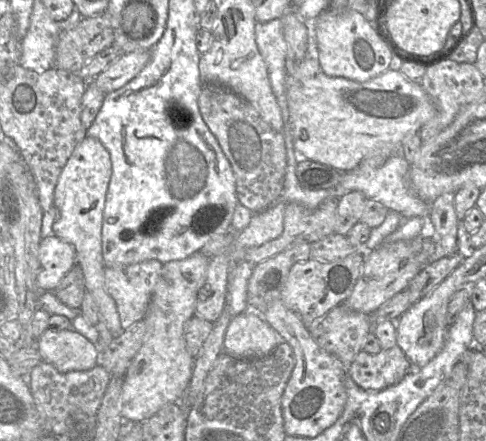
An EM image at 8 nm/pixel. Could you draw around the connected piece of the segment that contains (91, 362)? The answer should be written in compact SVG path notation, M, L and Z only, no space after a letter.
M47 329L36 345L43 361L52 364L59 372L90 370L98 364L100 353L93 343L74 330Z

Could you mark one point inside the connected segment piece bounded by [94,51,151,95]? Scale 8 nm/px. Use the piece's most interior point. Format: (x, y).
(127, 66)

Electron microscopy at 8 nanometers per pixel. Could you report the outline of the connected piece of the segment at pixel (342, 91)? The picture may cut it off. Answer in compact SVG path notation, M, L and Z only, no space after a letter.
M307 52L287 79L286 97L297 162L309 159L342 172L358 168L363 158L377 149L394 148L394 154L399 152L403 139L418 133L436 113L420 83L408 80L399 71L389 69L358 83L327 76L318 59Z

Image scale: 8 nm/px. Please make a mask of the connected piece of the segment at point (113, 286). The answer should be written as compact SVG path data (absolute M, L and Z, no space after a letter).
M146 260L104 268L104 285L115 301L124 330L145 316L162 267L157 260Z

